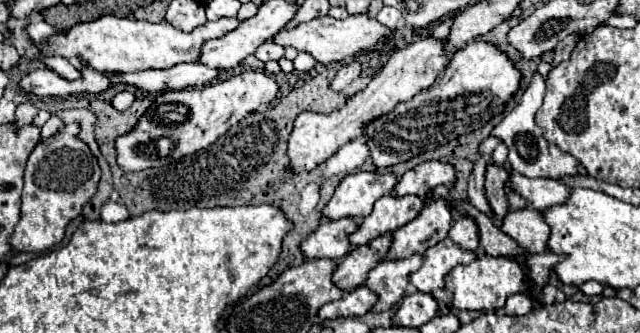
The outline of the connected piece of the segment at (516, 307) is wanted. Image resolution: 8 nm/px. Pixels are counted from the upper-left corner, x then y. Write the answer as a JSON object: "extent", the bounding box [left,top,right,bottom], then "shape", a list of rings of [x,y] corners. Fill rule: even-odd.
{"extent":[504,294,532,316],"shape":[[[512,294],[508,300],[506,300],[506,306],[504,306],[504,312],[510,314],[510,316],[524,316],[532,310],[532,300],[526,296],[526,294]]]}

